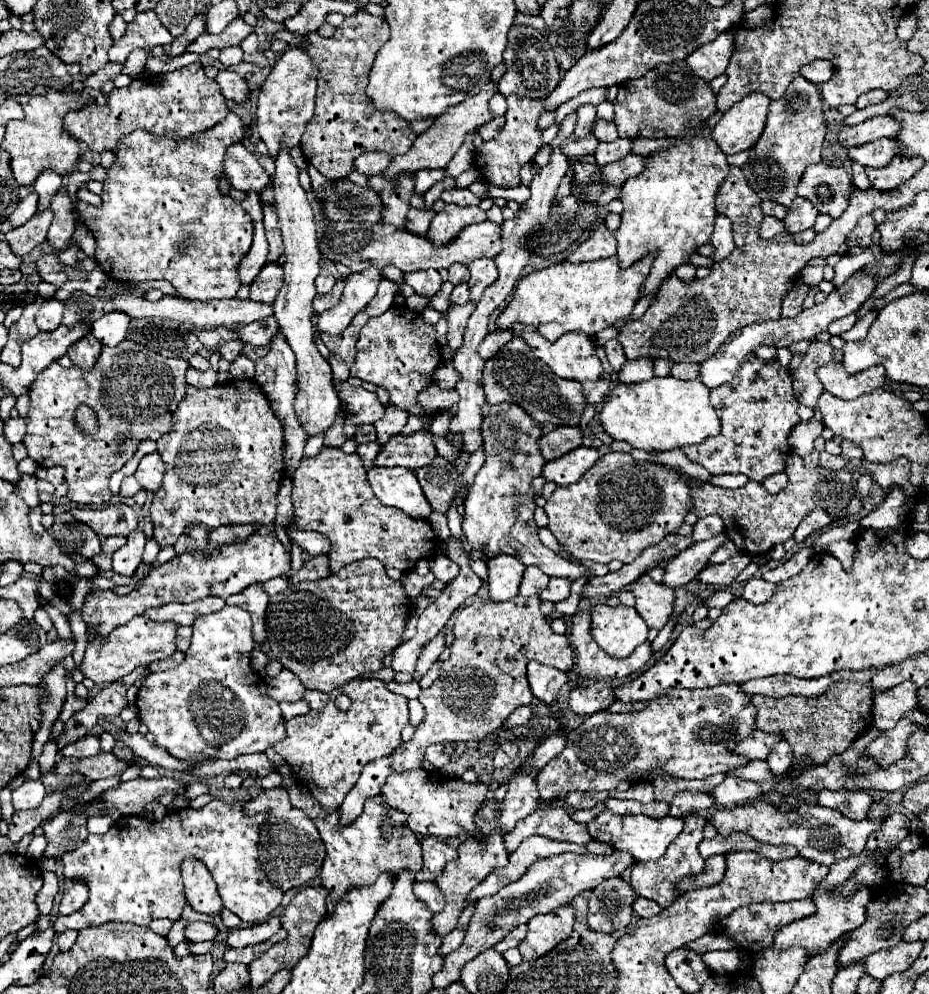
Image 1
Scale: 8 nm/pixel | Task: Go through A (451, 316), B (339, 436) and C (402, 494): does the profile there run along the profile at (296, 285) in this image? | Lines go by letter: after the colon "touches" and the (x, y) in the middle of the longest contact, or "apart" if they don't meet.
A: apart
B: touches (334, 422)
C: apart

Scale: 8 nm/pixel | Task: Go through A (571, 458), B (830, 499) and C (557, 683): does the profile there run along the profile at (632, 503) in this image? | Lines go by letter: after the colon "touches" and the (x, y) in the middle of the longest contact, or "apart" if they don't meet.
A: touches (583, 474)
B: touches (690, 500)
C: apart

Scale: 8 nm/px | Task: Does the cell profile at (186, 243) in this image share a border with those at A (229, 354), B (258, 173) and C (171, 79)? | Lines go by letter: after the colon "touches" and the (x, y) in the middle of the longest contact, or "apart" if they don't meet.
A: apart
B: touches (224, 157)
C: touches (167, 135)

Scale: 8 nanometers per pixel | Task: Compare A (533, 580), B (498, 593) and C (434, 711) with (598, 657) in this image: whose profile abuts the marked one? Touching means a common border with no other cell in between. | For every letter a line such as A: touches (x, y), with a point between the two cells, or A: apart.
A: apart
B: apart
C: touches (574, 657)

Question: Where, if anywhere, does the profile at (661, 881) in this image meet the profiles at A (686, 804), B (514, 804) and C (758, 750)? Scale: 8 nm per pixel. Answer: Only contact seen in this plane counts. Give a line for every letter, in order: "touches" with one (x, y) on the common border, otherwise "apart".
A: touches (695, 813)
B: apart
C: apart

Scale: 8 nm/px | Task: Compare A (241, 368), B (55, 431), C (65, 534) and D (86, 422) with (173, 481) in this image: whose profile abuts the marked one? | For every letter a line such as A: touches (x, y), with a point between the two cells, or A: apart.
A: touches (242, 379)
B: touches (172, 415)
C: apart
D: apart

